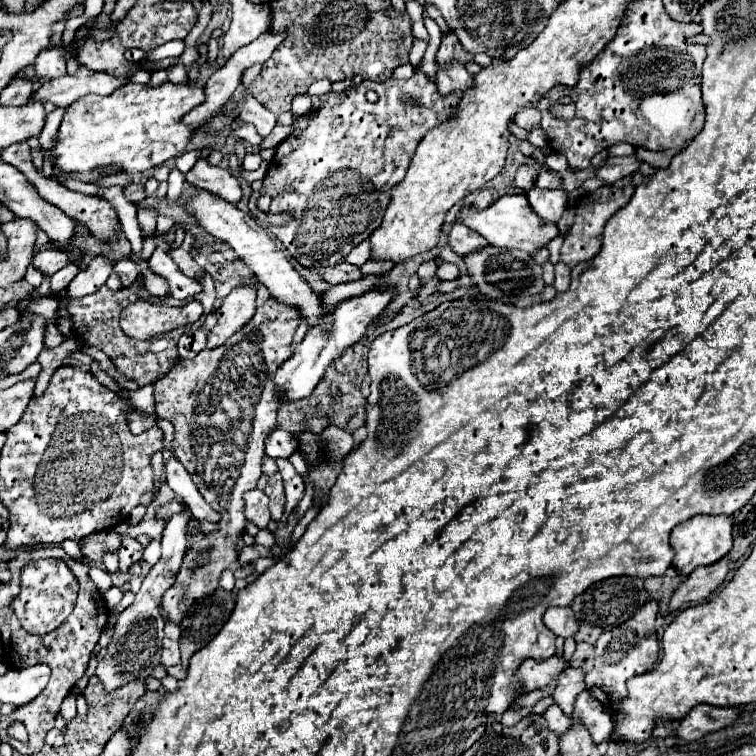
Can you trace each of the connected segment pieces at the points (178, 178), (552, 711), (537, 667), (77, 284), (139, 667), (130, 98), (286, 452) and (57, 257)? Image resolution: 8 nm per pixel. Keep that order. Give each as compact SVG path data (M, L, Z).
M175 168L170 172L167 183L168 192L166 200L168 203L175 203L182 194L185 175Z
M552 705L552 707L544 713L544 719L548 721L550 729L554 729L558 735L560 735L562 731L568 731L568 729L570 729L570 723L572 723L570 717L566 717L558 705Z
M550 657L546 661L534 661L534 659L526 659L516 677L514 683L522 685L524 691L534 691L534 689L542 689L546 687L550 681L554 681L562 669L568 669L570 663L564 657Z
M104 255L92 257L86 265L88 265L86 271L78 271L78 275L66 287L66 291L64 291L66 299L72 301L72 299L82 299L90 293L96 293L106 283L106 279L114 267L114 263Z
M182 511L180 515L174 515L164 529L162 535L162 557L160 561L150 569L150 573L146 575L142 589L136 593L134 603L120 613L118 621L116 621L116 631L114 631L114 639L108 645L108 655L98 663L96 675L100 677L100 681L104 683L106 691L114 691L130 681L136 679L146 679L152 675L152 669L160 663L160 655L162 655L162 639L164 639L164 617L158 611L158 603L164 595L166 589L170 589L174 585L176 573L180 569L182 557L186 553L186 523L190 519L190 511Z
M128 83L108 97L86 95L74 101L62 119L54 141L54 169L88 173L96 167L118 167L128 175L158 167L186 151L194 131L202 125L184 125L182 117L204 103L202 83L162 83L160 87Z
M282 429L272 431L272 435L266 441L266 457L278 459L278 457L290 457L298 451L296 439L292 433L286 433Z
M44 249L44 251L38 251L34 255L34 269L42 271L42 275L48 275L52 277L56 271L60 271L62 267L66 267L70 259L66 259L66 253L60 251L60 249Z

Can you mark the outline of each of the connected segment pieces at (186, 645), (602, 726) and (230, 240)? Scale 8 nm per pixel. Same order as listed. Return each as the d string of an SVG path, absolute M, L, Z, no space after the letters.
M218 587L208 597L196 601L186 617L180 623L182 639L180 639L180 651L182 651L182 667L188 669L190 657L200 651L206 643L210 643L216 633L224 627L230 613L236 605L236 593L224 591Z
M590 693L578 695L572 717L587 726L594 743L608 741L608 737L614 729L608 709L602 703L598 703L598 699L594 699Z
M200 191L198 195L194 195L186 203L186 207L210 235L214 235L220 241L226 241L236 251L236 255L248 265L252 275L262 285L268 287L274 299L278 299L280 303L288 303L288 307L298 307L298 311L302 311L310 327L316 327L318 323L322 323L322 327L330 331L330 311L322 315L322 299L318 299L320 293L316 293L304 281L304 277L298 275L298 271L288 259L288 251L282 245L278 245L278 241L264 227L260 227L252 215L248 215L246 211L240 211L236 205L230 205L224 199L218 199L218 195L208 191Z

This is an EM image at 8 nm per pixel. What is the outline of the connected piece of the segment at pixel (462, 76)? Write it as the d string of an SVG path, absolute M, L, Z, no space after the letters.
M454 61L448 67L438 67L436 87L438 87L440 95L448 97L450 93L466 91L466 87L470 87L470 79L472 79L472 75L466 71L466 67L462 63Z

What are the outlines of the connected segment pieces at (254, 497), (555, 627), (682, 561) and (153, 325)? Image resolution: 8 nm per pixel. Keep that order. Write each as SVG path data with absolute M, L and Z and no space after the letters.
M252 489L244 495L244 513L250 523L254 523L258 529L266 529L270 523L270 511L268 511L268 499L264 491Z
M550 607L550 611L544 613L544 623L554 635L564 639L572 637L578 631L578 623L570 607Z
M698 515L682 525L678 525L672 531L670 543L674 547L674 561L672 567L680 573L680 575L690 575L696 567L704 567L710 563L716 563L718 559L722 559L730 549L732 549L732 517L710 517L710 515Z
M138 299L122 311L120 327L128 337L146 341L152 337L160 337L166 331L190 325L200 317L202 305L198 301L192 301L184 307L166 307Z

